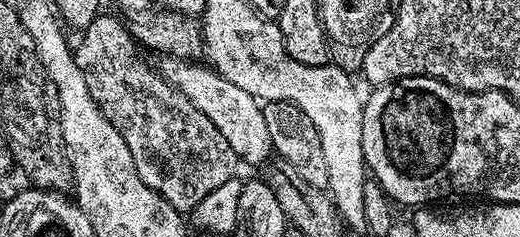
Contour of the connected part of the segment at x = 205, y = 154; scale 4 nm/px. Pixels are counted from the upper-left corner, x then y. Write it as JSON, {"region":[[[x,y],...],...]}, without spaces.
{"region":[[[99,16],[80,35],[81,43],[76,43],[77,63],[87,80],[87,88],[95,100],[97,107],[115,124],[119,136],[127,140],[127,148],[131,148],[131,156],[135,160],[135,168],[139,168],[139,176],[163,200],[167,200],[176,210],[192,212],[207,196],[207,192],[215,192],[219,184],[227,184],[237,173],[238,156],[231,150],[231,145],[223,138],[215,124],[195,108],[176,87],[166,82],[156,69],[141,59],[142,51],[132,35],[126,30],[126,23],[120,17],[105,18]]]}

